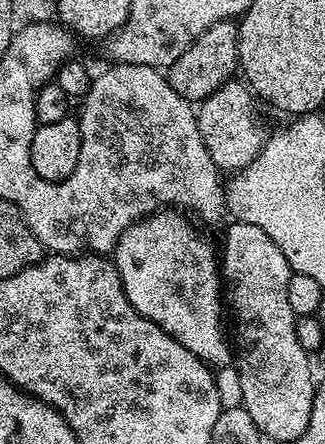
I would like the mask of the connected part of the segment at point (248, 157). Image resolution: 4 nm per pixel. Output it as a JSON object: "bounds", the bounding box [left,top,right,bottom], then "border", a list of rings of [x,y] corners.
{"bounds":[197,79,268,171],"border":[[[231,79],[220,86],[212,95],[208,95],[197,106],[198,126],[208,147],[208,155],[217,163],[219,170],[241,171],[256,159],[268,140],[268,132],[258,118],[258,109],[254,106],[256,97],[241,80]]]}

